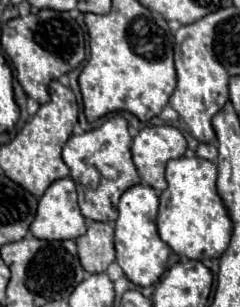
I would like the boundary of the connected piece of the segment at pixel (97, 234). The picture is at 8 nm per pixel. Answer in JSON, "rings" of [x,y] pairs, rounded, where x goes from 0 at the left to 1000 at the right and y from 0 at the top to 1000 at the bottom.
{"rings":[[[375,720],[358,765],[317,779],[325,844],[367,889],[425,889],[483,844],[475,746],[458,726]]]}

